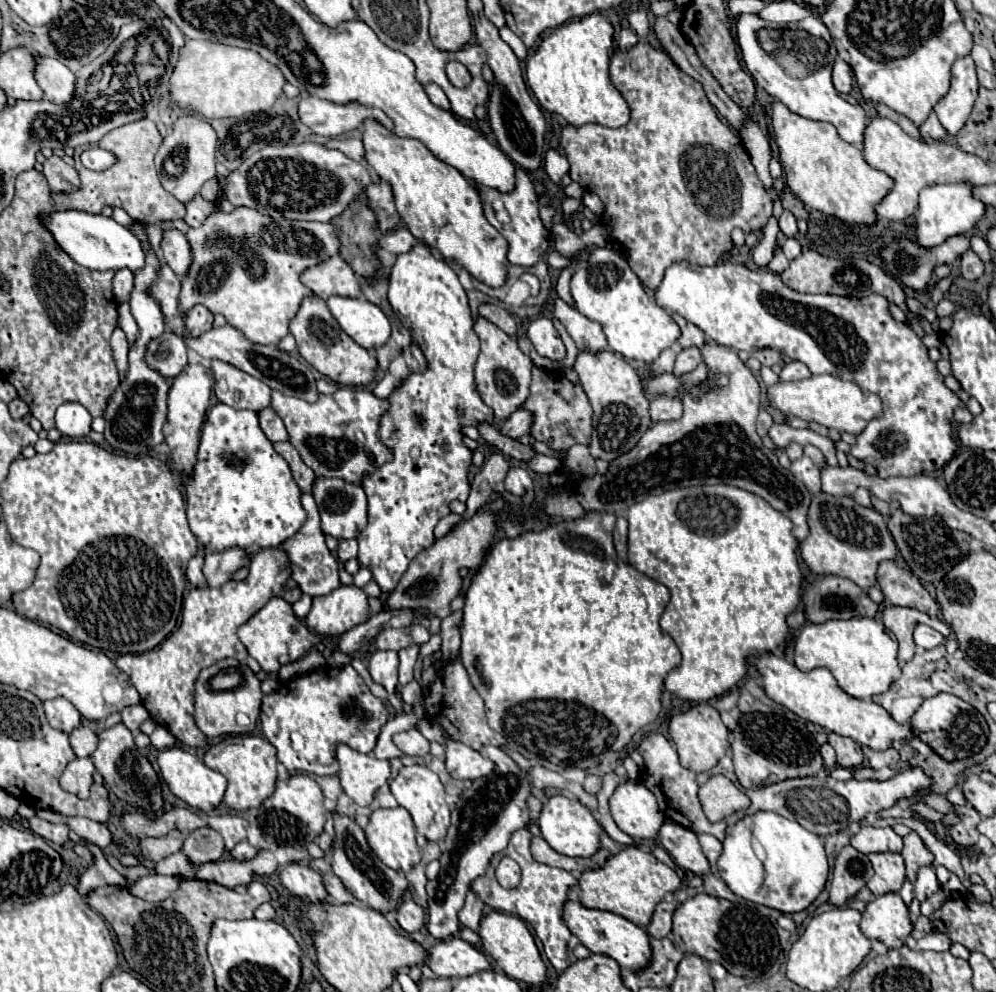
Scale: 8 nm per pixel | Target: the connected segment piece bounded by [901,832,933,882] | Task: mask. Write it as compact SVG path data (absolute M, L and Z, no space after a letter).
M911 832L903 838L903 850L901 850L901 856L905 860L905 866L907 866L907 878L911 882L915 882L915 876L917 876L917 870L921 866L931 866L933 862L933 854L923 846L921 838Z

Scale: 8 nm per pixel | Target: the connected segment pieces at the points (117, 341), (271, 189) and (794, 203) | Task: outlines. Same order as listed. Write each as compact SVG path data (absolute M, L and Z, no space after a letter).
M117 326L113 336L111 336L111 350L113 350L113 360L117 364L117 372L119 372L119 380L123 382L125 376L127 376L127 340L125 340L125 334L123 330Z
M305 142L297 146L265 146L263 150L251 154L251 158L243 160L243 164L237 170L233 170L225 180L227 200L233 206L247 206L253 210L267 208L269 214L273 214L275 208L289 220L317 220L317 222L329 222L337 218L353 202L353 198L357 198L363 192L367 184L371 184L371 176L363 168L363 164L347 158L339 150L329 150L315 142Z
M785 190L785 192L781 192L781 202L783 202L783 208L791 210L797 218L801 218L801 220L809 220L809 212L805 210L803 202L801 202L797 196L793 196L793 194L789 194L789 192Z

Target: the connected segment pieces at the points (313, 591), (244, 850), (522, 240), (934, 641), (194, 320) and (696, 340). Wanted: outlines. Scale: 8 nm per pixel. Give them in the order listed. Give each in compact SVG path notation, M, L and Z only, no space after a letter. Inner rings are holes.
M303 494L301 502L303 502L303 508L307 512L307 524L303 526L303 530L299 530L299 534L295 534L293 538L287 540L287 554L291 558L293 580L297 580L301 592L305 592L309 596L325 596L339 586L337 560L333 558L329 548L325 546L325 538L323 538L323 532L319 526L319 510L317 510L313 496Z
M239 842L229 854L231 854L231 858L235 858L235 860L251 860L255 854L257 854L259 850L257 848L253 848L249 842Z
M517 168L517 186L511 194L501 194L497 190L491 190L487 186L477 186L479 188L479 196L481 196L481 202L483 202L483 210L485 210L485 218L507 238L509 242L509 262L515 264L515 266L535 266L543 254L547 252L549 248L549 232L547 228L543 226L541 218L539 218L539 204L537 204L537 194L535 194L535 188L529 180L529 176ZM493 200L503 200L505 204L505 210L509 212L509 222L507 224L501 224L497 218L495 218L495 210L493 210Z
M919 624L915 628L913 638L915 638L915 644L921 646L921 648L925 648L925 650L931 650L931 648L935 648L939 644L945 644L945 636L941 632L925 626L925 624Z
M197 304L187 312L187 318L185 318L187 334L203 334L211 330L211 326L213 326L213 314L205 306Z
M673 314L673 320L675 320L675 322L679 324L679 328L681 328L681 338L679 338L681 348L691 348L691 346L701 348L701 346L705 344L705 336L703 336L703 332L701 332L695 324L687 322L685 318L679 318L679 314Z

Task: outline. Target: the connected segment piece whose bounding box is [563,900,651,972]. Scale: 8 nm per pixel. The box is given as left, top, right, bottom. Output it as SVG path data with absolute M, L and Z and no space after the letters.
M571 900L565 904L563 918L565 918L565 924L569 926L569 930L593 954L605 954L605 956L613 958L621 968L627 968L631 972L641 972L649 966L649 962L651 962L649 934L643 928L629 922L627 918L617 916L613 912L605 912L605 910L589 910L589 908L581 906L579 902L571 902Z

